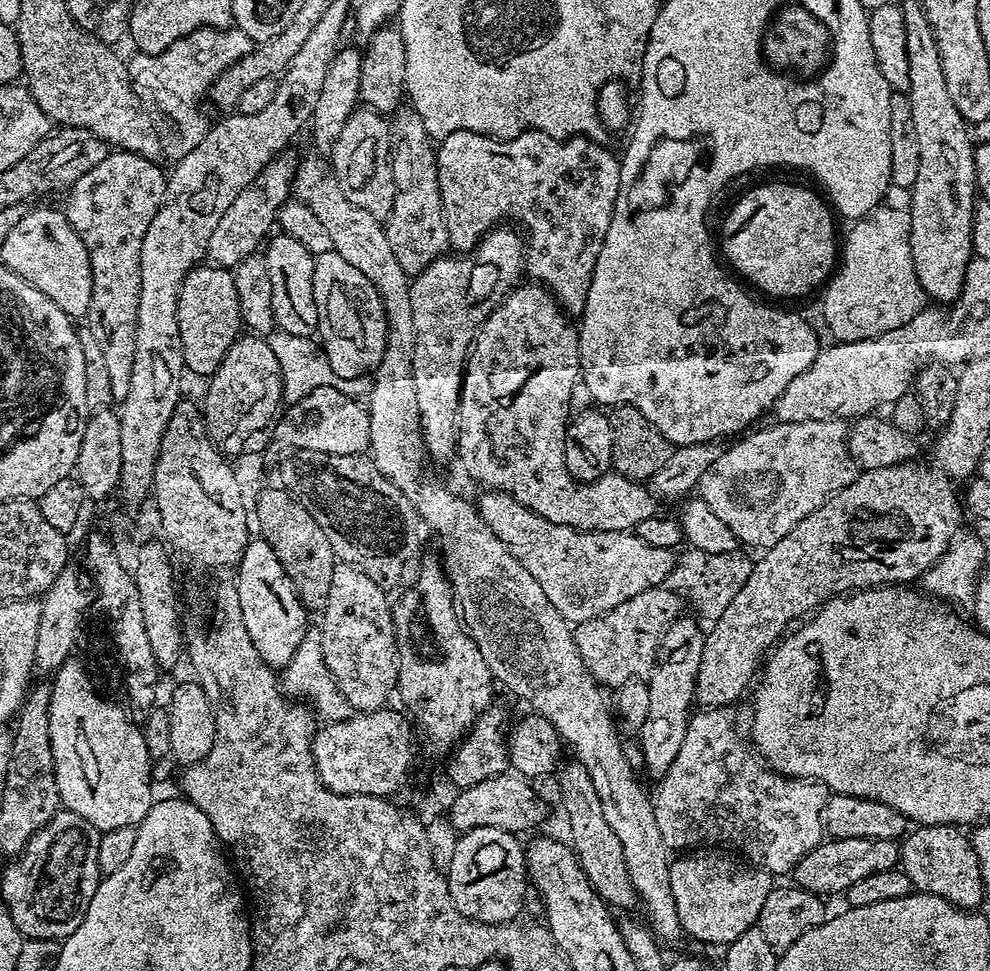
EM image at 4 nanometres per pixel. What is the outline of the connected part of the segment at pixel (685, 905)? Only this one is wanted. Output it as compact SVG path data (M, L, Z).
M692 850L687 854L671 861L668 865L670 870L670 888L674 890L674 902L678 906L678 920L686 937L693 936L704 944L720 944L727 946L738 938L738 934L745 932L759 921L762 914L762 906L766 903L766 894L774 887L773 873L764 868L757 868L739 859L731 860L723 856L720 850Z

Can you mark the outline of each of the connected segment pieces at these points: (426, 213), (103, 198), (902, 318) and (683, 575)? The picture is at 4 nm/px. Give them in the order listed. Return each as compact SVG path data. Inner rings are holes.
M401 106L391 113L390 131L392 133L392 173L396 193L394 206L387 214L384 230L399 265L409 277L413 278L449 251L446 218L442 214L442 194L438 186L436 148L432 136L426 130L426 122L422 122L422 118L411 106Z
M112 150L90 174L82 174L67 193L66 215L78 238L82 238L82 246L86 246L92 271L92 301L86 326L102 349L116 402L126 398L130 374L134 374L138 290L142 290L142 238L146 238L146 230L164 201L166 172L162 169L137 152Z
M907 207L875 208L860 220L851 225L848 237L843 237L842 251L838 256L838 267L830 279L823 285L824 320L832 331L831 339L839 342L858 342L859 339L870 339L876 335L905 326L915 315L926 307L924 288L918 282L914 270L914 258L910 254L910 214Z
M687 549L677 557L676 564L670 574L664 579L663 587L676 593L682 600L688 601L695 610L704 618L711 622L722 616L730 601L742 590L750 576L753 561L741 553L728 554L706 554L705 551Z

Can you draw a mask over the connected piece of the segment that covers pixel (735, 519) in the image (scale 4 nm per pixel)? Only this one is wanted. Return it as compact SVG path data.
M843 419L770 424L761 432L749 431L740 438L745 440L735 441L737 444L733 448L725 447L718 460L702 474L698 487L699 499L704 500L730 530L734 530L737 541L757 550L772 548L782 542L806 514L814 514L818 506L838 494L838 490L850 486L858 475L858 465L848 449L849 425Z

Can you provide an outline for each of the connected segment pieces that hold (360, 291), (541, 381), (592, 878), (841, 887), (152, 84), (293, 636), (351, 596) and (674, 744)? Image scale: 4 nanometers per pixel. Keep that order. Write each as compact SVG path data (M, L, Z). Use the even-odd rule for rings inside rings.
M328 251L316 256L314 266L314 302L318 306L318 340L322 345L331 375L336 380L359 381L359 376L366 377L376 371L382 362L383 352L386 350L387 322L383 312L383 302L377 290L355 266L339 256L336 251Z
M528 282L516 286L486 318L464 367L457 412L458 461L472 480L485 489L510 494L522 506L550 522L583 532L631 532L646 518L657 515L657 497L647 483L609 470L591 482L573 478L566 466L566 434L572 407L570 394L581 379L580 334L567 312L547 288Z
M575 758L569 760L568 765L565 763L559 769L558 779L562 809L568 819L568 832L572 835L570 847L580 860L586 878L592 883L592 889L603 898L605 904L613 909L637 907L634 882L630 880L630 870L626 870L626 854L622 854L622 842L618 842L614 829L606 822L606 814L602 814L598 790L594 790L594 782L586 766L582 766Z
M842 838L821 841L810 854L803 856L793 868L793 883L819 896L842 894L845 889L869 874L892 869L899 865L899 843L890 839Z
M229 26L227 28L199 28L166 46L158 54L135 53L133 60L127 61L128 77L132 80L132 88L145 105L151 106L157 113L165 112L172 119L176 132L191 146L200 141L208 133L210 120L204 117L200 109L200 99L209 95L212 84L238 58L250 54L254 41L250 34L242 29Z
M263 538L249 539L240 563L235 565L235 572L234 587L242 610L242 622L246 622L246 634L250 634L254 650L258 650L260 657L273 670L283 670L290 658L294 658L294 650L298 650L302 638L310 631L309 613L298 598L286 570L282 570L278 554L274 554Z
M337 563L334 578L330 578L330 598L326 598L326 606L319 617L320 641L322 642L322 658L326 658L326 666L338 686L338 690L350 702L357 713L377 712L393 699L396 692L396 675L398 674L398 646L392 621L392 604L389 593L378 586L378 582L370 582L362 570L349 564Z
M688 614L669 624L663 638L660 639L660 652L656 656L656 669L647 677L650 694L650 714L646 722L638 729L640 748L644 751L644 764L653 778L665 776L670 770L674 758L678 758L678 749L682 738L686 738L688 719L694 711L696 698L696 680L699 678L698 665L702 663L702 646L706 632L699 628Z

